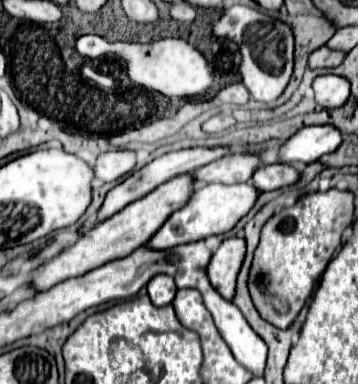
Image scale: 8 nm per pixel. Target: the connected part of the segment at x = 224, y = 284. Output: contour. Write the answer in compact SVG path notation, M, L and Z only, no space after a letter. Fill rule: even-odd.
M230 237L220 243L216 253L212 255L212 261L208 265L208 275L210 281L214 283L214 289L226 299L234 299L236 291L236 277L242 265L242 239L240 237Z

